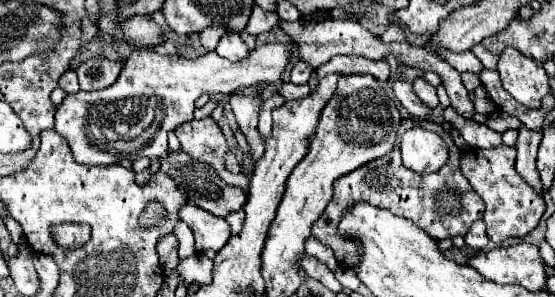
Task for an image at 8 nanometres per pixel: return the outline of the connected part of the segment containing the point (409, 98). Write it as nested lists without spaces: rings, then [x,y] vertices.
[[[393,81],[393,91],[395,97],[401,101],[401,105],[409,111],[409,115],[417,117],[417,119],[427,119],[433,111],[429,107],[425,107],[425,103],[421,103],[421,99],[415,95],[411,83],[407,81]]]

